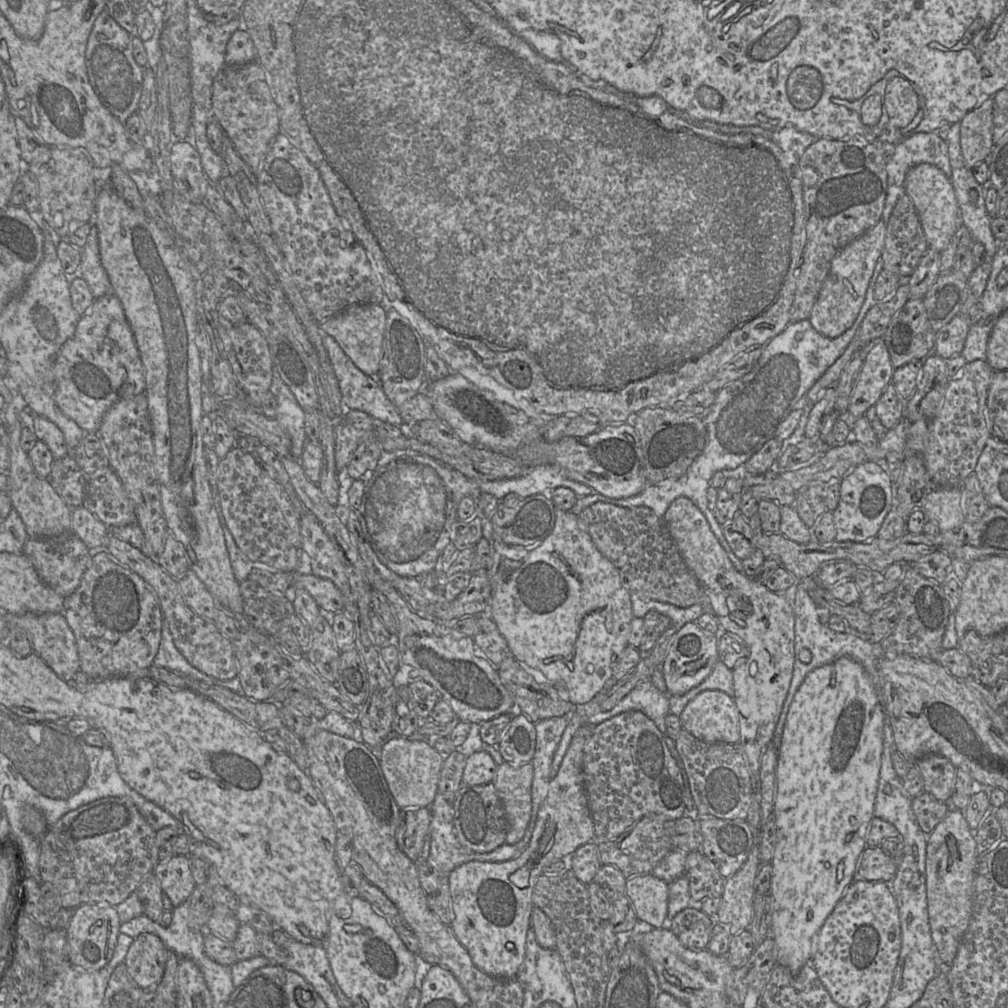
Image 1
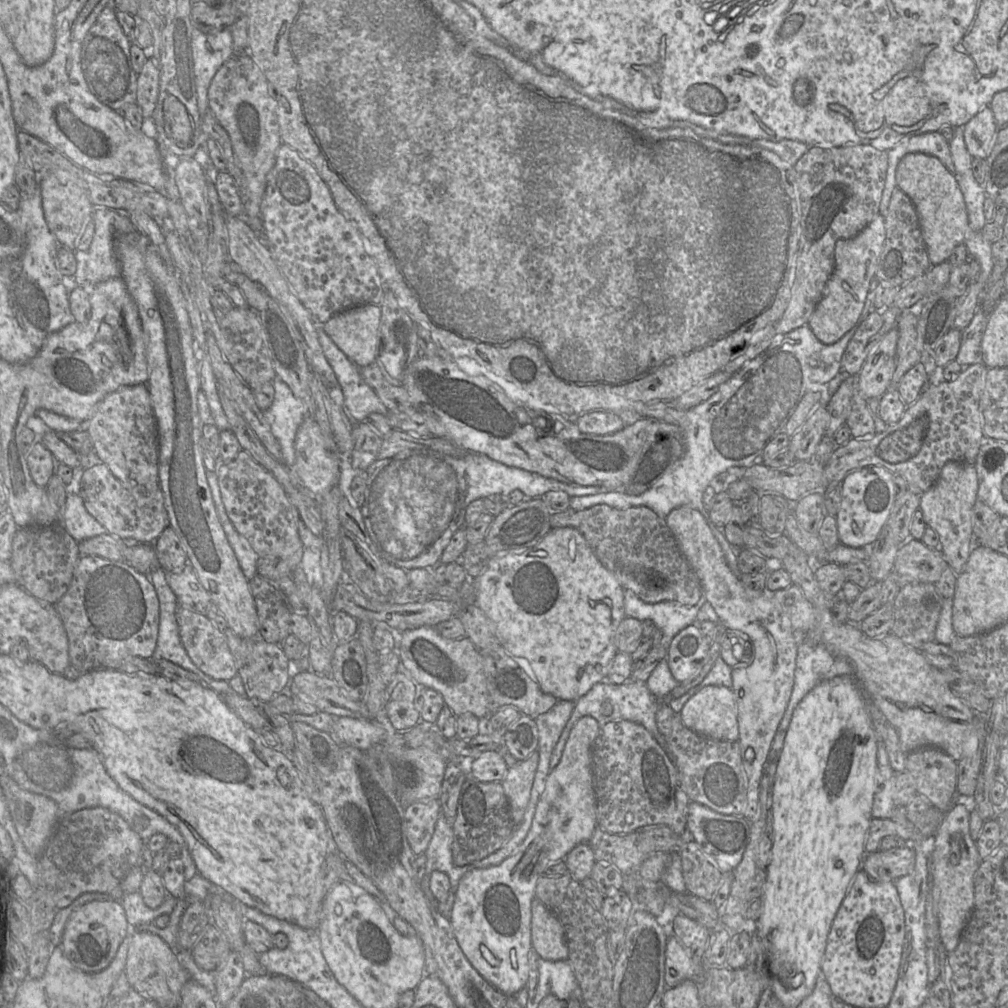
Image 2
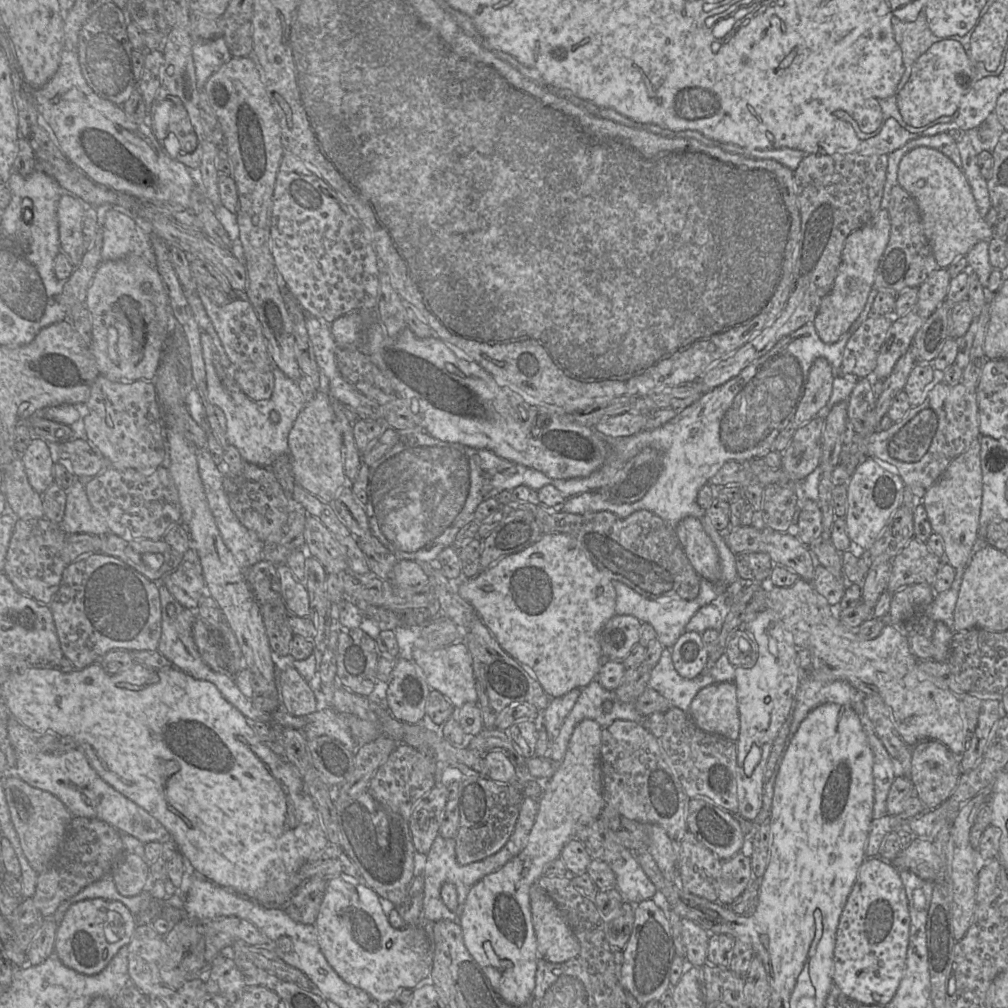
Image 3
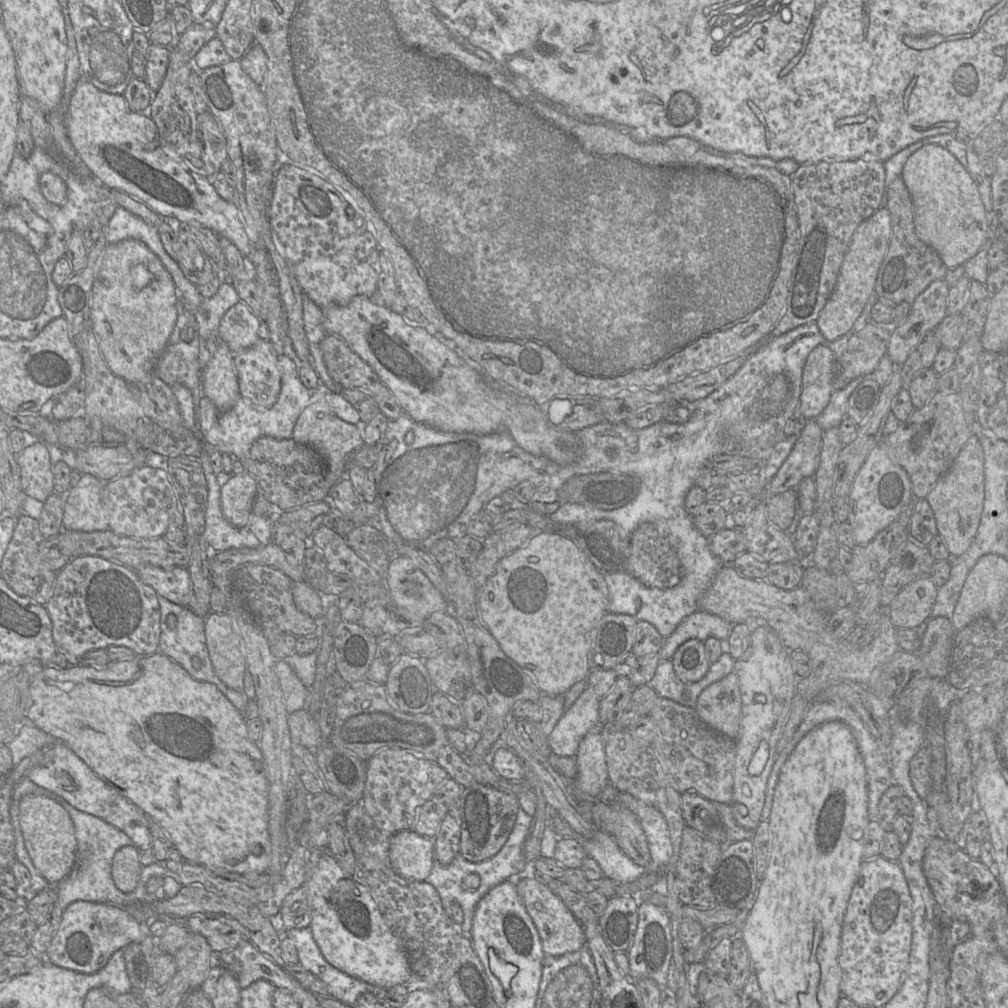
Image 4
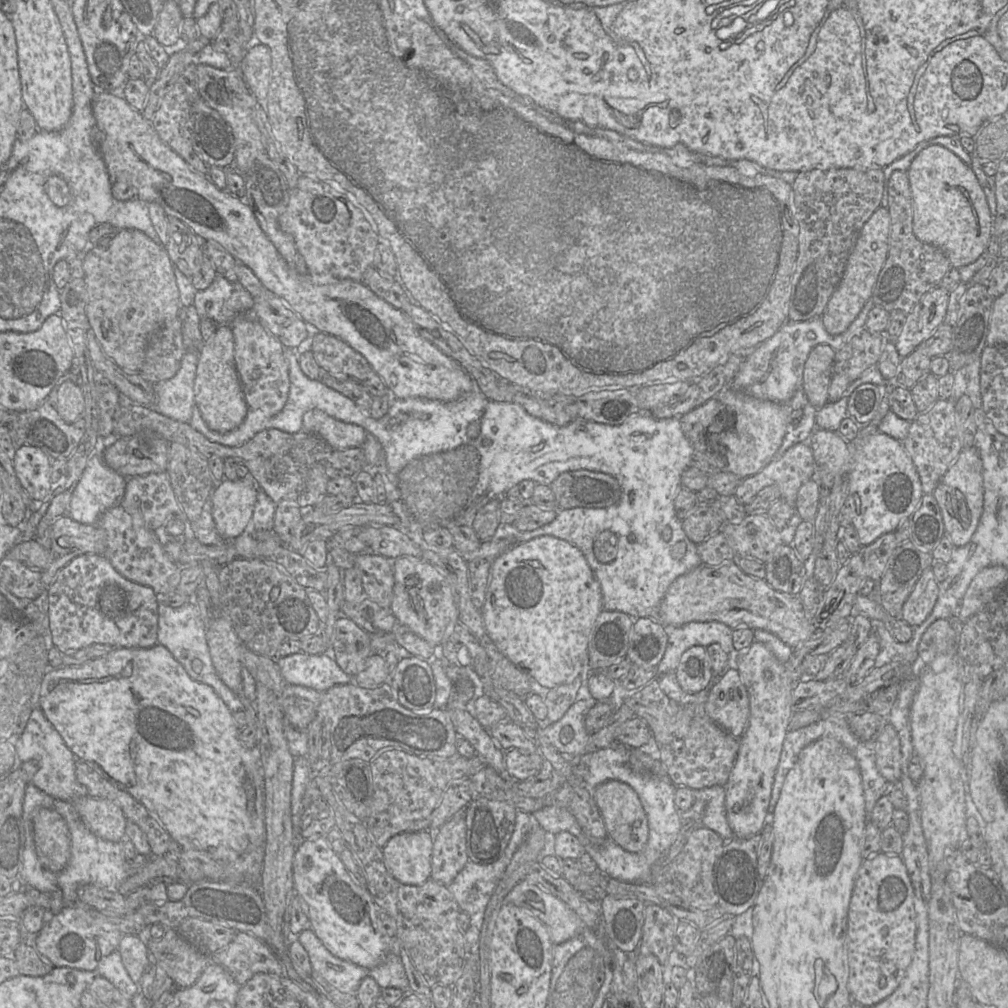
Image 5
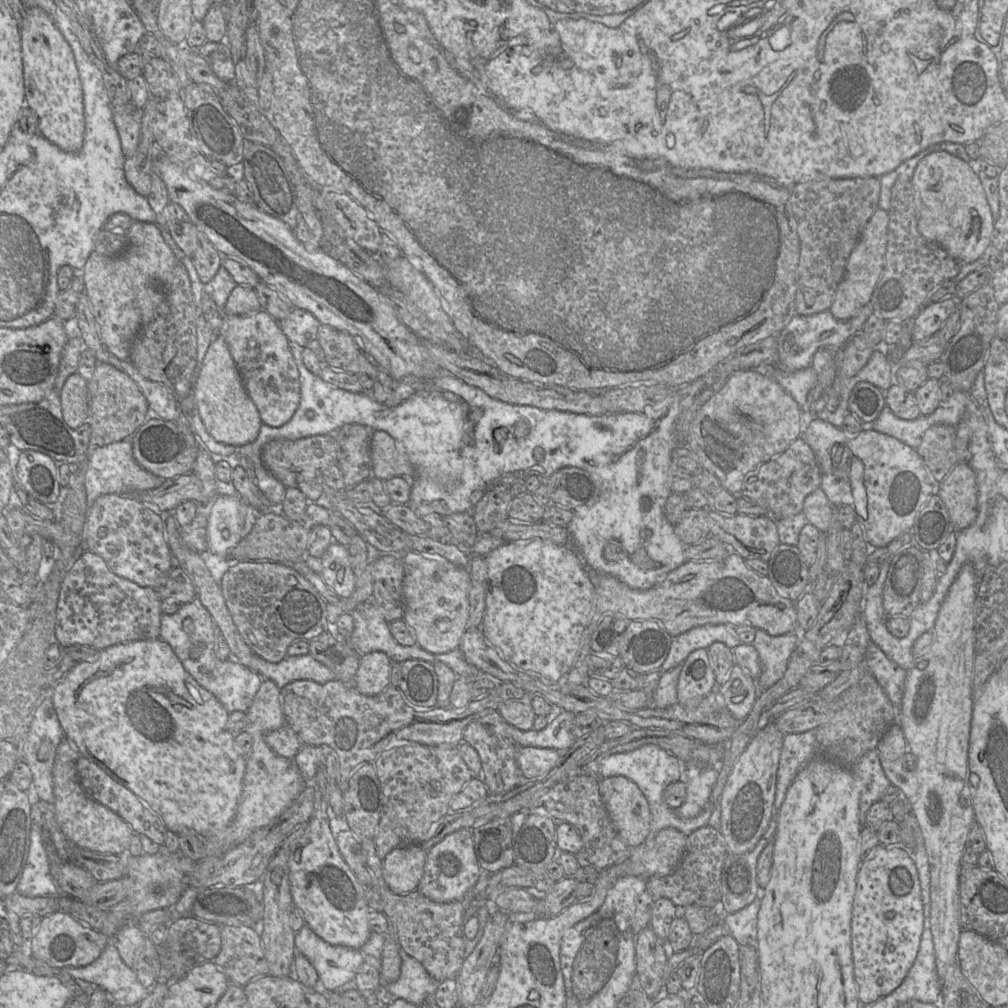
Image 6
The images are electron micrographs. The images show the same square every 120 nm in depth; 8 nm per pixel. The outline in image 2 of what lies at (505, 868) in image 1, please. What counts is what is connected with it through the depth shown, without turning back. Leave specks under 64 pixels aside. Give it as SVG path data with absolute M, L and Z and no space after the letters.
M591 716L581 717L574 724L560 762L546 778L546 787L537 804L532 825L518 851L498 865L470 870L459 881L450 916L456 940L479 974L505 994L515 995L528 982L528 954L532 948L531 904L539 877L543 876L549 864L564 860L576 845L588 843L597 826L592 747L599 729L598 722Z

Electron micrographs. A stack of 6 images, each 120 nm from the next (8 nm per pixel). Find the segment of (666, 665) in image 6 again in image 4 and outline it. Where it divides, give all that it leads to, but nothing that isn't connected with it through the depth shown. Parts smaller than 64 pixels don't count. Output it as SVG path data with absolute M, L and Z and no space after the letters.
M703 611L688 615L664 640L663 646L659 651L661 659L672 659L678 647L689 639L699 639L705 641L709 637L715 637L726 642L731 626L721 617Z

